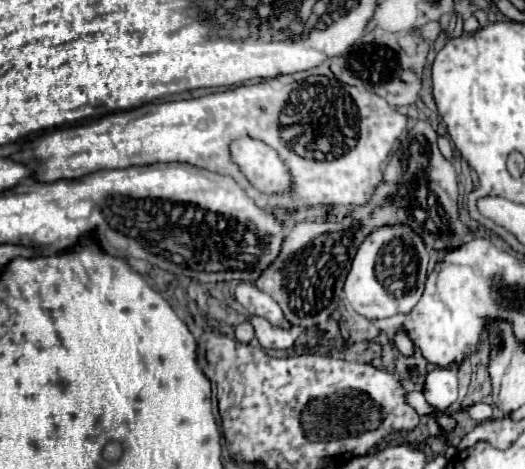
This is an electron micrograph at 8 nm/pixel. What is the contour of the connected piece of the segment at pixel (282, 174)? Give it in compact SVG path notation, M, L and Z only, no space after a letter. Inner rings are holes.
M242 136L230 144L232 160L248 182L264 194L280 194L292 188L292 176L278 152L252 136Z

